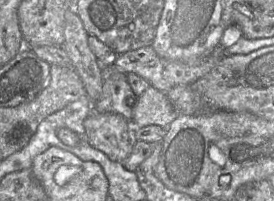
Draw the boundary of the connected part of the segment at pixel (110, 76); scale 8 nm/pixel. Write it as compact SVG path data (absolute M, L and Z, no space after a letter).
M113 64L102 70L101 94L99 98L92 103L92 109L93 112L100 114L120 114L126 120L131 121L137 99L138 97L134 94L130 84L128 83L126 74L117 69L117 67Z

